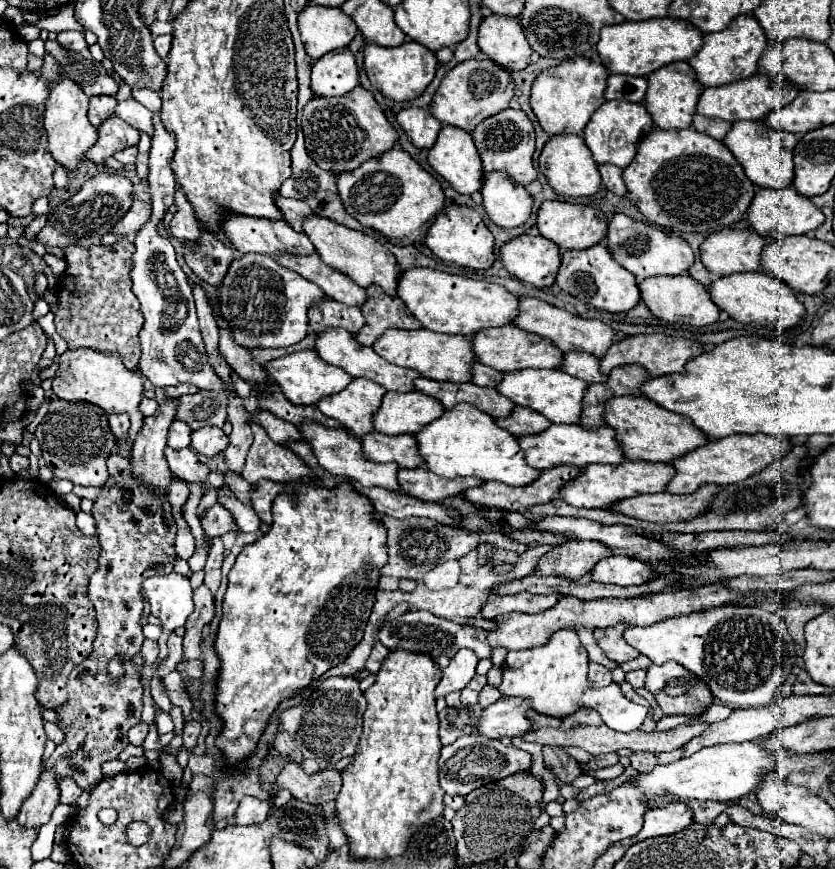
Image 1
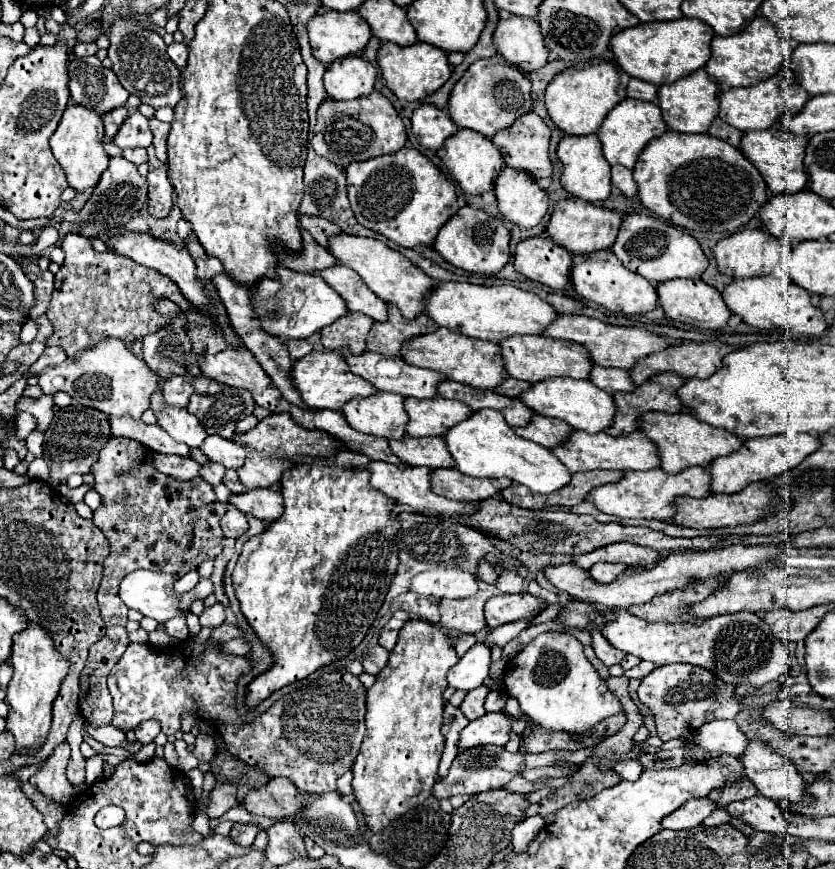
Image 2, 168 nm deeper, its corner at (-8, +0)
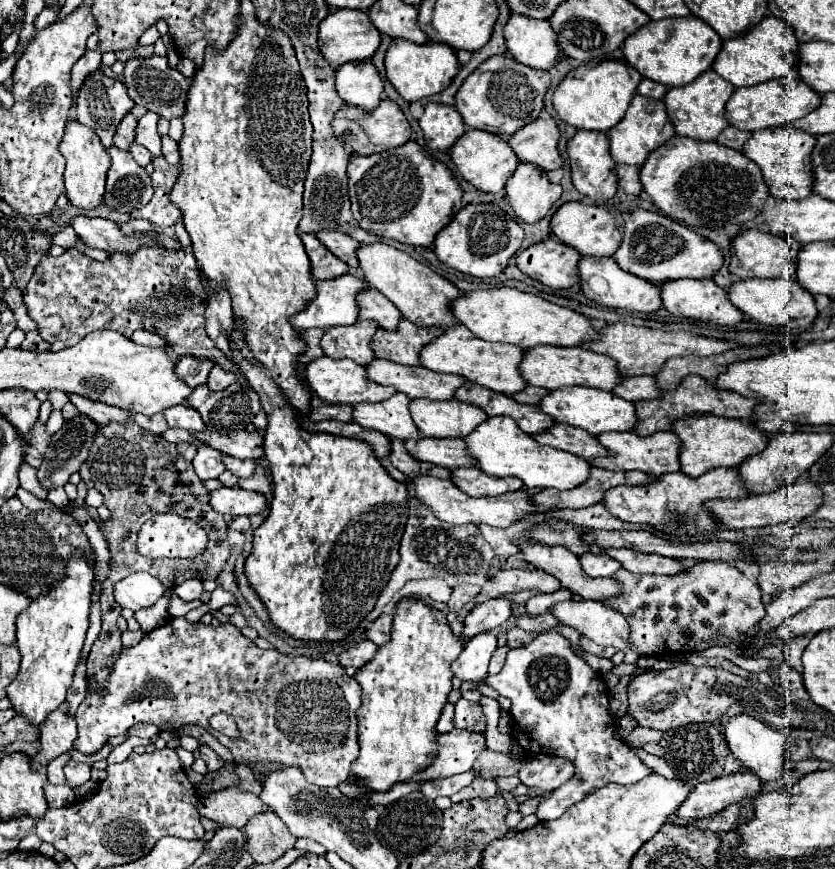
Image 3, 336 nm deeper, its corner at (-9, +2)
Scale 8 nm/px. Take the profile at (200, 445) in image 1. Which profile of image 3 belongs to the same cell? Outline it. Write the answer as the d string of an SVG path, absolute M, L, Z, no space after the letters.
M223 456L225 466L229 472L233 472L237 478L249 478L255 472L255 460L239 460L233 456Z

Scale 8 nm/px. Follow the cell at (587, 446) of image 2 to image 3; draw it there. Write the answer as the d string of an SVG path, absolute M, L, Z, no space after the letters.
M611 432L597 436L613 456L601 458L601 460L589 460L591 466L601 466L609 470L641 470L651 476L663 476L679 470L679 452L681 452L681 440L677 440L675 432L657 432L651 436L637 436L633 432Z

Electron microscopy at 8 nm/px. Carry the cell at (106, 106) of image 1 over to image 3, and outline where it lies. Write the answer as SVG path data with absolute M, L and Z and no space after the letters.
M129 112L129 116L125 116L125 120L119 124L119 128L115 132L115 146L117 148L121 148L121 150L131 148L131 144L135 142L135 126L137 126L137 120Z

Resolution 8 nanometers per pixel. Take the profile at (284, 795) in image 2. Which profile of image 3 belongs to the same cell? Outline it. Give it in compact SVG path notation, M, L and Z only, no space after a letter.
M225 788L211 792L197 802L201 816L219 824L219 828L243 828L245 822L257 812L267 812L257 794L241 792L237 788Z

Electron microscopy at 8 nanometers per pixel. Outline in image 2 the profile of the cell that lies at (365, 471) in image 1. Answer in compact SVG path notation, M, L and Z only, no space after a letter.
M368 462L366 466L360 466L364 470L368 470L370 476L370 484L384 492L388 498L396 500L398 504L406 504L412 508L412 512L420 512L420 514L440 514L440 516L454 516L454 514L468 514L474 510L472 502L454 502L448 498L440 498L432 492L430 488L430 468L424 466L394 466L388 462Z

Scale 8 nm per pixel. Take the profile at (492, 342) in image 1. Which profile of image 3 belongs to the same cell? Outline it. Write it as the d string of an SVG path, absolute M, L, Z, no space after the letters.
M549 346L531 348L525 352L519 370L521 376L527 380L527 384L543 386L549 390L557 390L565 386L589 386L611 392L621 382L621 374L613 358L585 348L549 348Z

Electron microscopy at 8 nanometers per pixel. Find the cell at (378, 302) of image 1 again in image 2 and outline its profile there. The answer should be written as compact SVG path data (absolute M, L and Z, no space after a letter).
M390 302L388 304L388 322L374 322L368 334L368 350L384 356L400 356L400 346L408 338L434 332L438 326L426 314L418 318L404 318L402 312Z

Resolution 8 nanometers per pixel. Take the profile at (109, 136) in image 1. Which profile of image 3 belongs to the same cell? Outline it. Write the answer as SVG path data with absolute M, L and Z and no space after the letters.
M147 112L137 124L135 142L145 146L151 152L151 156L161 156L161 138L159 138L159 132L157 132L159 118L161 116L157 116L155 112Z

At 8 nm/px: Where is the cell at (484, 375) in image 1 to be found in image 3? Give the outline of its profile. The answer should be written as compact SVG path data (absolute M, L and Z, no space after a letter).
M527 386L525 390L517 392L513 398L515 398L517 402L525 402L525 404L539 404L545 396L547 396L547 390L545 390L545 388L539 388L539 386Z

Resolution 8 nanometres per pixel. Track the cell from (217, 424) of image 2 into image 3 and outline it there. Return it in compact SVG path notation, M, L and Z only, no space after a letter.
M239 382L221 392L211 392L207 384L197 386L187 404L201 414L207 428L221 432L245 430L261 410L257 392Z

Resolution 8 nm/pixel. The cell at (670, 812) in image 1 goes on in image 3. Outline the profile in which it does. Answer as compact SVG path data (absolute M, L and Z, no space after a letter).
M743 770L731 776L721 776L705 784L697 784L685 804L677 810L677 814L685 820L707 818L715 812L721 812L729 804L737 804L743 798L753 798L761 792L761 780L753 770Z

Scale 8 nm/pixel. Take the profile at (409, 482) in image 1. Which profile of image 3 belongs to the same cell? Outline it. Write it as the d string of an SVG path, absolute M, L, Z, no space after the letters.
M457 468L453 470L453 482L469 496L501 496L505 492L521 490L523 484L517 478L495 478L487 476L479 468Z

